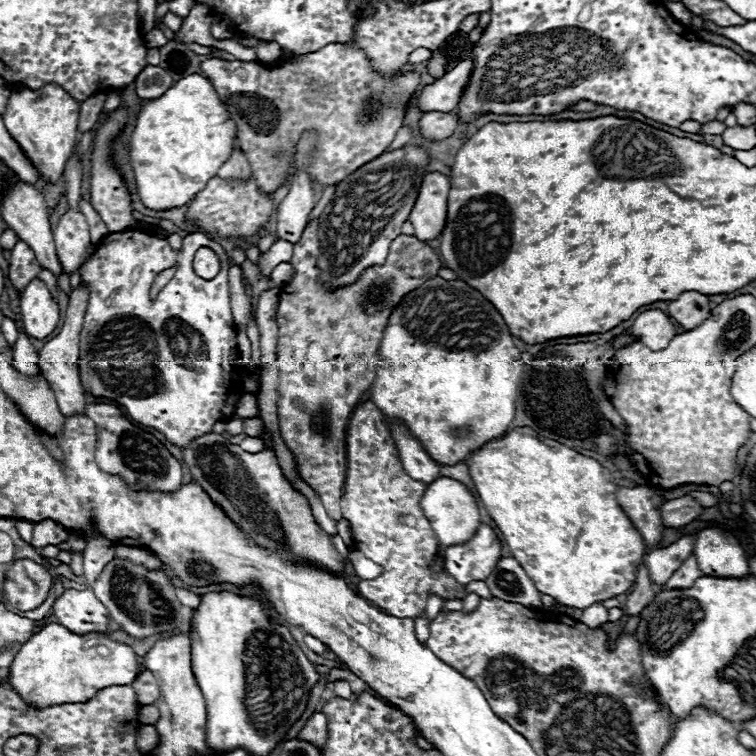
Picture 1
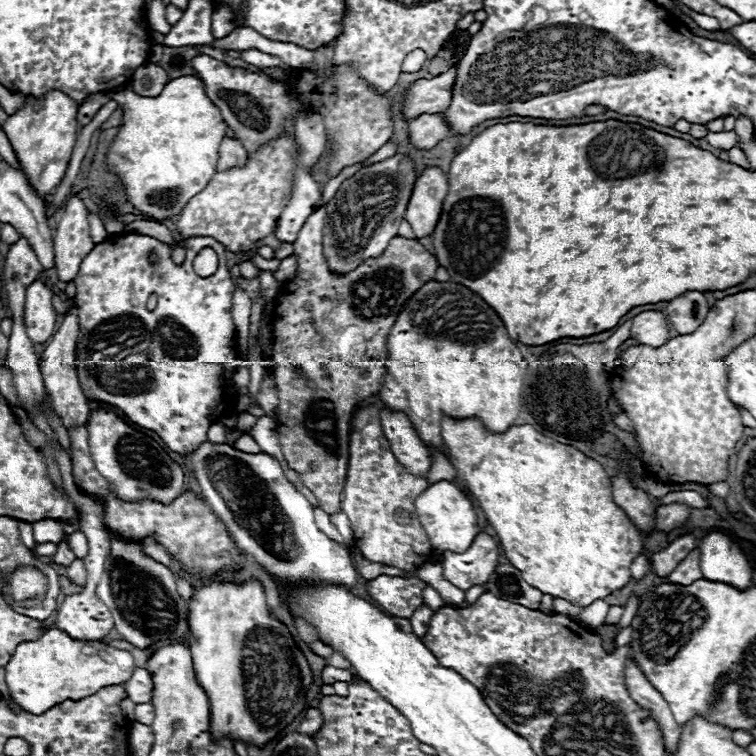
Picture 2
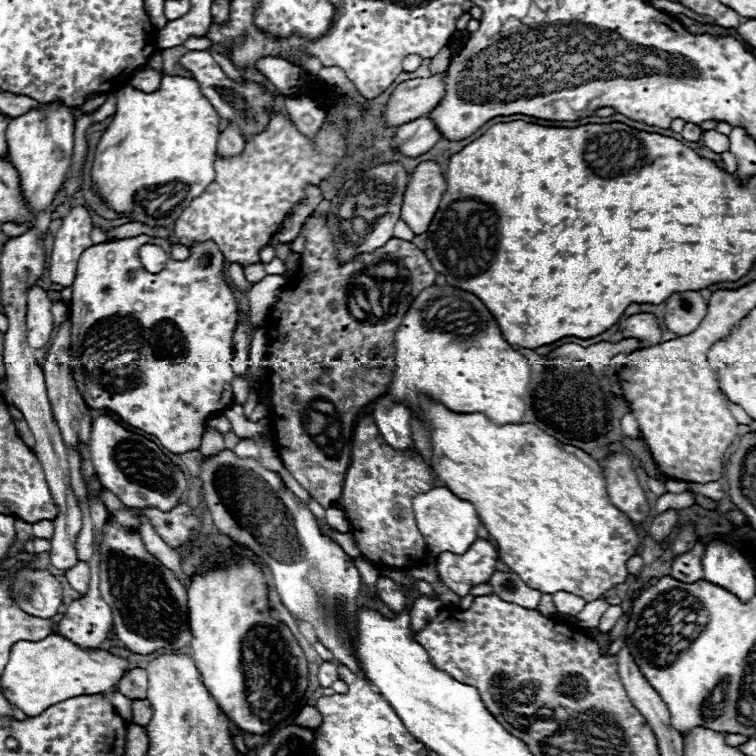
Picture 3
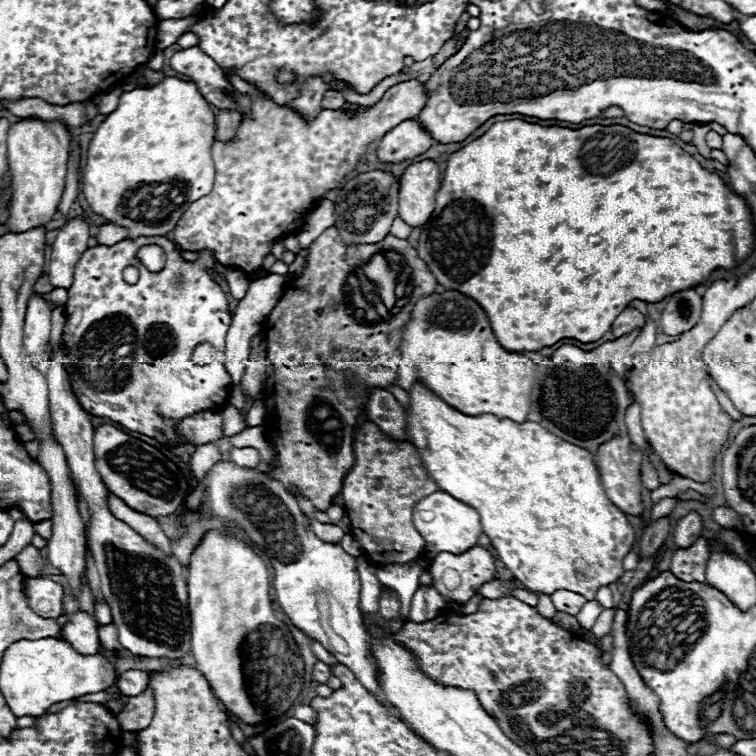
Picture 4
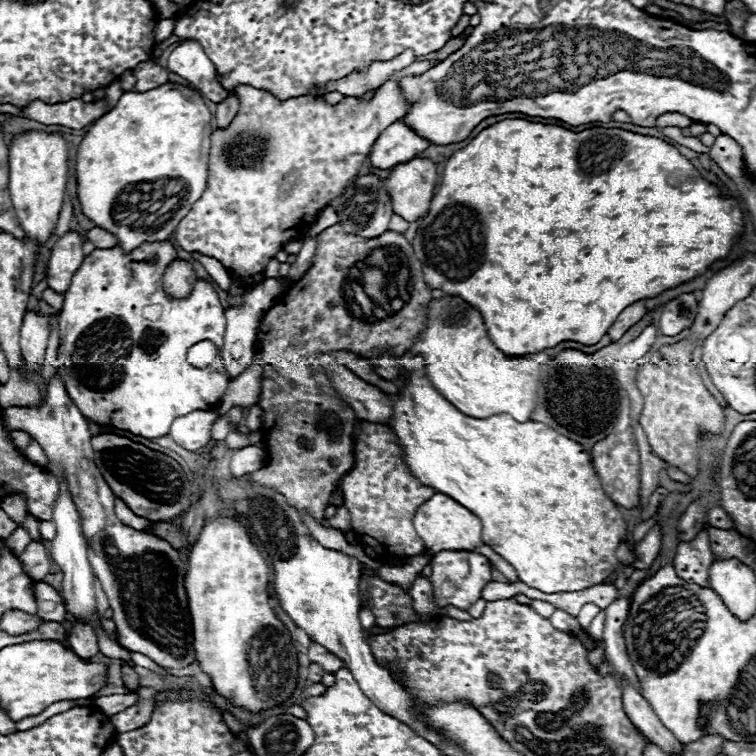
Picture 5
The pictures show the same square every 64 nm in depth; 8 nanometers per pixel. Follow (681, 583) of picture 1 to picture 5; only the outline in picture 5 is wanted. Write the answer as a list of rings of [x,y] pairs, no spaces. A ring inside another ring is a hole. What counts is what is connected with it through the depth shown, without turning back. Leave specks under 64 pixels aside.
[[[700,530],[694,540],[690,542],[680,542],[676,556],[674,556],[674,568],[676,574],[692,584],[698,586],[710,586],[710,566],[712,566],[712,550],[708,542],[708,532]]]

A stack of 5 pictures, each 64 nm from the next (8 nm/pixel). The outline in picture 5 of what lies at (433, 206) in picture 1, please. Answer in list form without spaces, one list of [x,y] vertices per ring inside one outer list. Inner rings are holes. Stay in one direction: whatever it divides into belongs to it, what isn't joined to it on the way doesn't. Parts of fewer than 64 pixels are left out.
[[[412,158],[406,164],[396,164],[384,180],[394,214],[408,222],[426,216],[436,180],[436,164],[428,158]]]

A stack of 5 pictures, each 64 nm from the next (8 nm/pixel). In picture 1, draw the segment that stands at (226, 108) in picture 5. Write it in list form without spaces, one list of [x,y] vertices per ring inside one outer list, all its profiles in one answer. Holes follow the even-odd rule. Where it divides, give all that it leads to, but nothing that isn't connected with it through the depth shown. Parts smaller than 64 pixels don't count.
[[[234,146],[230,158],[220,166],[218,176],[230,178],[230,176],[248,176],[248,174],[250,174],[250,162],[248,162],[248,158],[244,156],[244,152],[238,146]]]

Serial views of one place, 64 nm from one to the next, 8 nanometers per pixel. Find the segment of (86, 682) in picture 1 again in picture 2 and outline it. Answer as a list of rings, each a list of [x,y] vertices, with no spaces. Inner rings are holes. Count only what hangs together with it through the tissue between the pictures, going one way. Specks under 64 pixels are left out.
[[[50,628],[34,642],[16,646],[4,670],[8,694],[30,714],[42,714],[64,700],[80,700],[96,694],[100,688],[122,684],[134,672],[134,658],[126,650],[110,648],[102,642],[72,640],[66,632]]]

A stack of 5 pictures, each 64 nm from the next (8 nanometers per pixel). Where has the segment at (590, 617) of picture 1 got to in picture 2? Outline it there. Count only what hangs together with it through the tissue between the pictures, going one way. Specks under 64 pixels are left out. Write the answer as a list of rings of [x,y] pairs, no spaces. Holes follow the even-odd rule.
[[[594,600],[590,606],[586,606],[580,614],[578,614],[578,622],[586,628],[596,628],[596,626],[602,626],[604,624],[604,618],[608,614],[608,604],[604,600]]]

